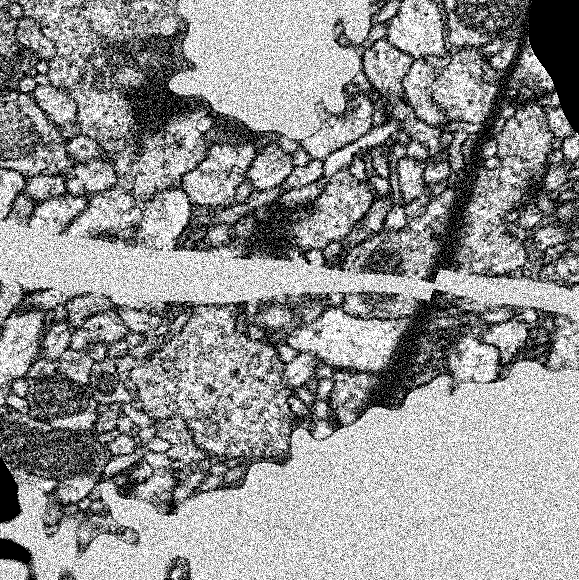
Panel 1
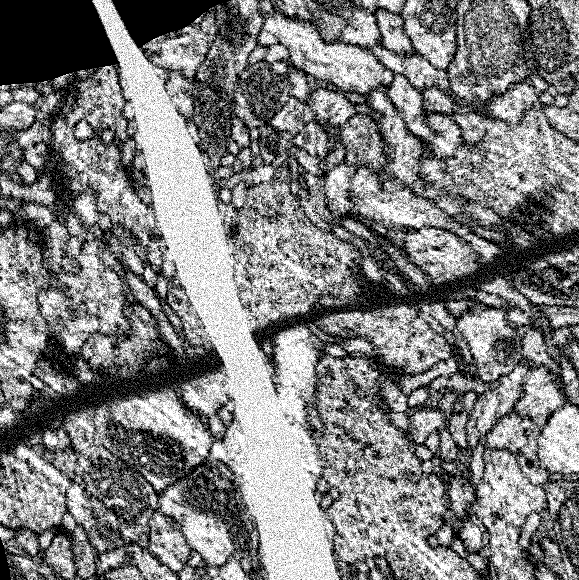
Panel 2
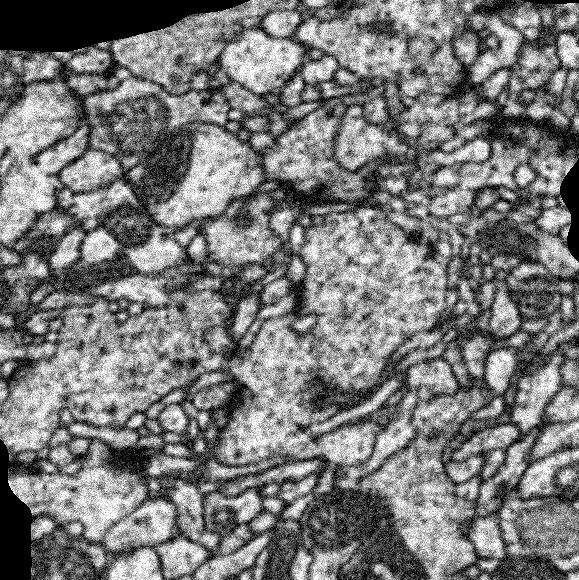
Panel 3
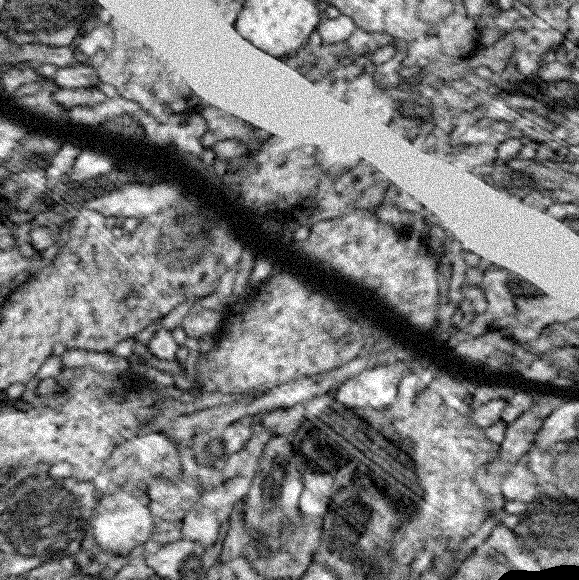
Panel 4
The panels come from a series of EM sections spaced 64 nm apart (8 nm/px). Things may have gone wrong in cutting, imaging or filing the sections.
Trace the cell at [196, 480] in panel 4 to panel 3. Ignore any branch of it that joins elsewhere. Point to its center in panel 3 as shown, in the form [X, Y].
[186, 496]

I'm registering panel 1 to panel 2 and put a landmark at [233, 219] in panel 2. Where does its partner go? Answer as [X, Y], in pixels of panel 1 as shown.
[179, 432]

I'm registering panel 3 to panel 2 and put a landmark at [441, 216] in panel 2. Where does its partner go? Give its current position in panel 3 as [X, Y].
[384, 452]

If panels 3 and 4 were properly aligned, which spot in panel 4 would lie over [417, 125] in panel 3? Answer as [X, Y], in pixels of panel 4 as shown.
[432, 86]

